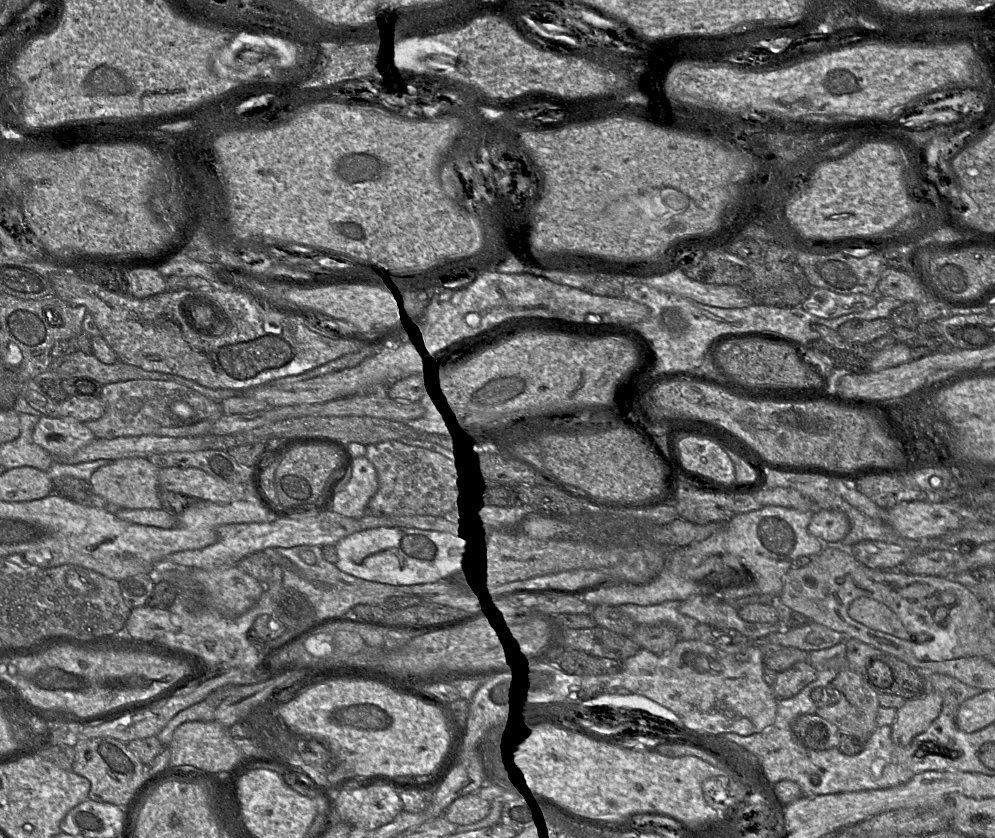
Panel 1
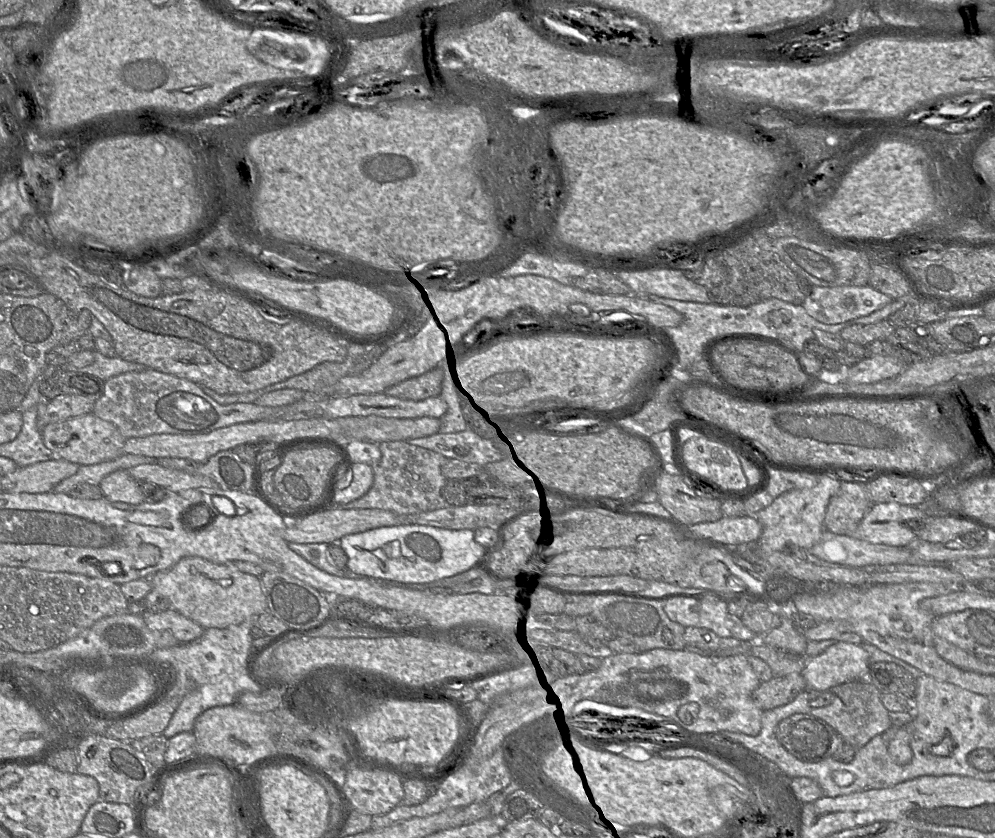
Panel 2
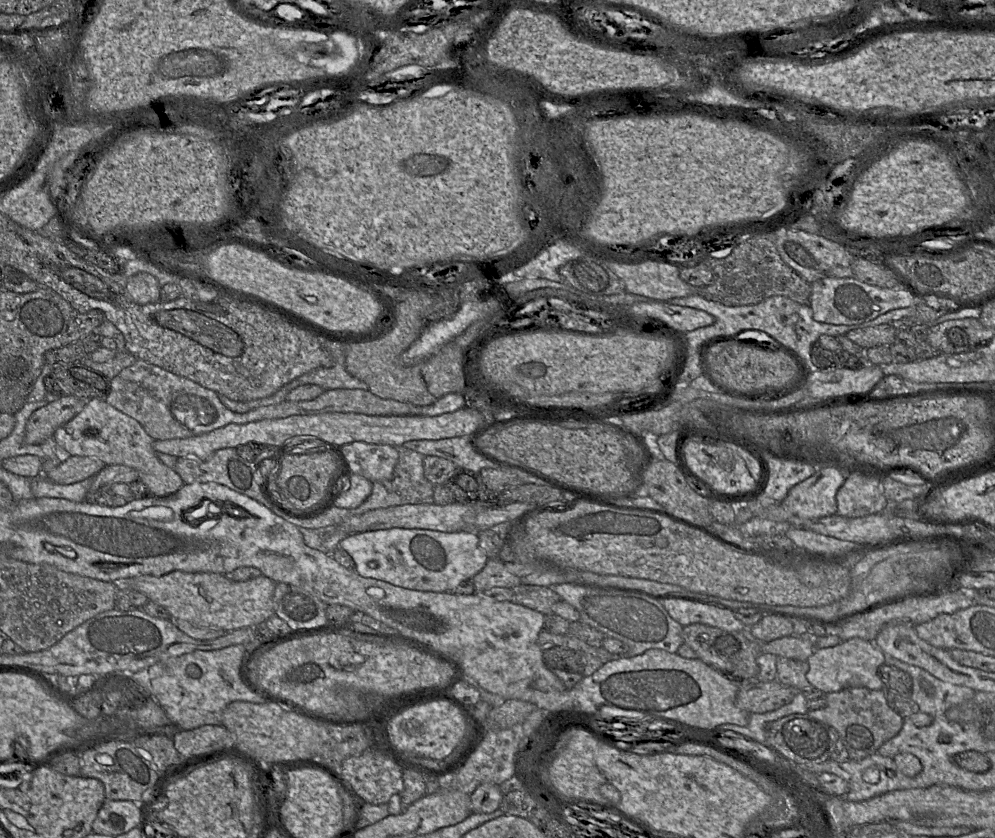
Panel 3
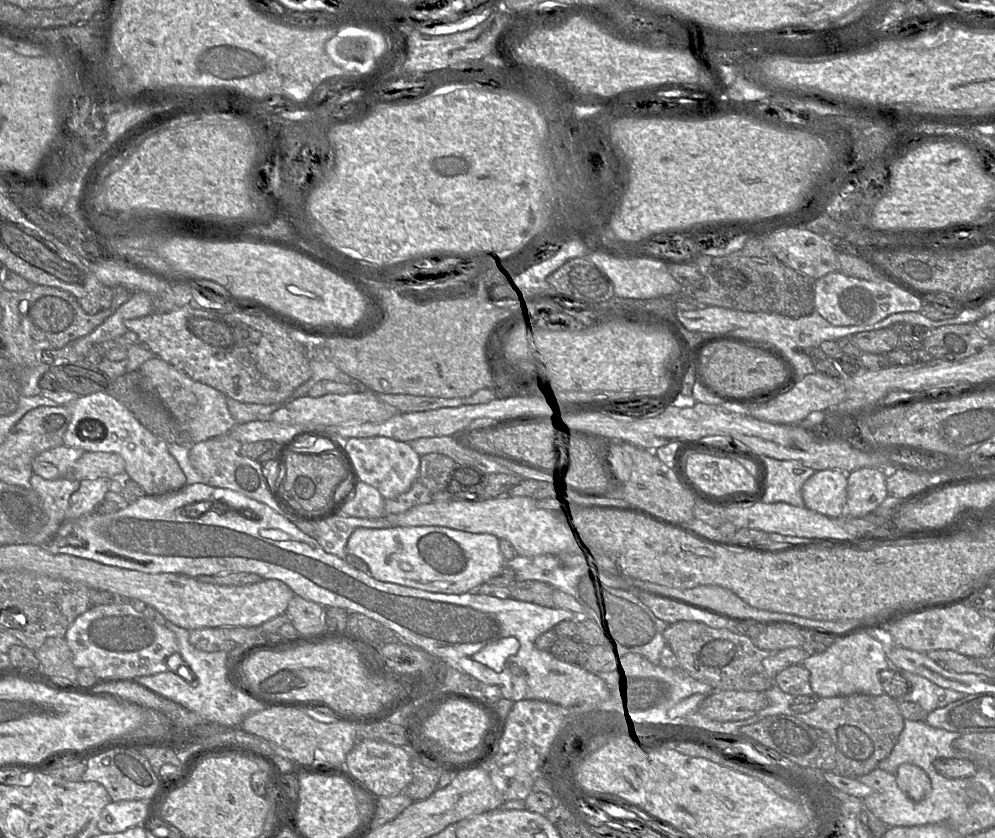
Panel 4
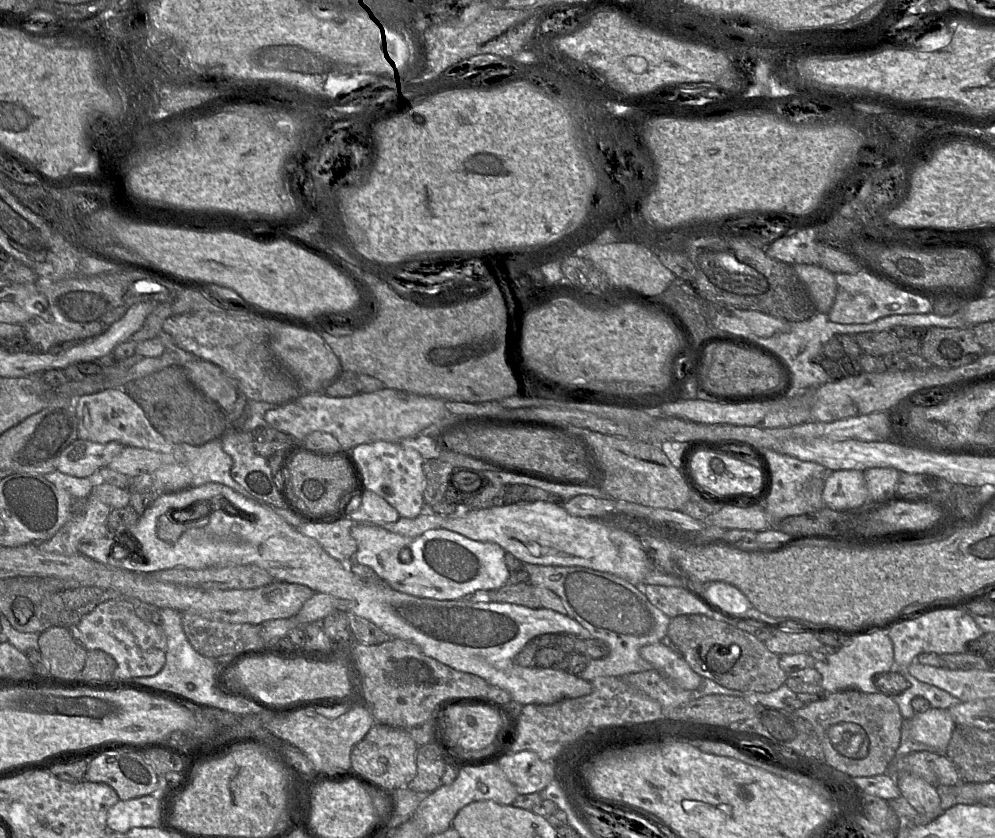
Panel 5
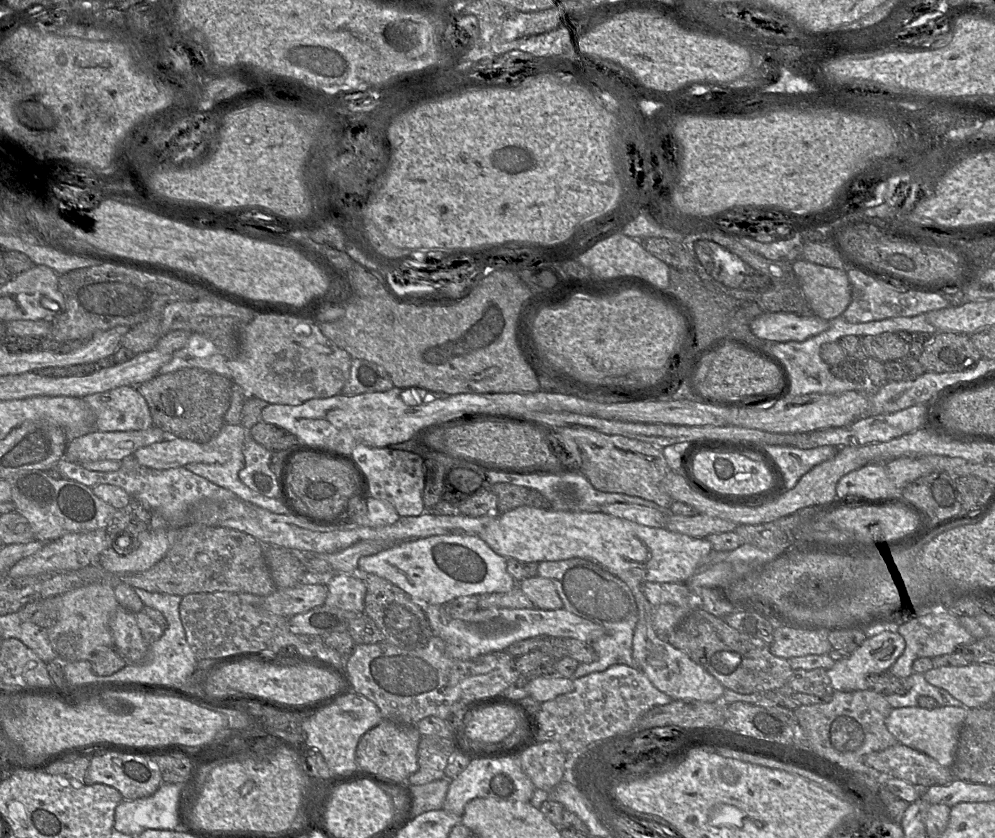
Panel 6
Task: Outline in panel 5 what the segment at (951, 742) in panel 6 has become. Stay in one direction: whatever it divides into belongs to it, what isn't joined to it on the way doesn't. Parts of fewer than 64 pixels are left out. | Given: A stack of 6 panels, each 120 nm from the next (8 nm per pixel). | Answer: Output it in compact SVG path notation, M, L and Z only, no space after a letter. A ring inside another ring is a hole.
M930 708L909 720L912 738L945 753L956 725L948 709Z

